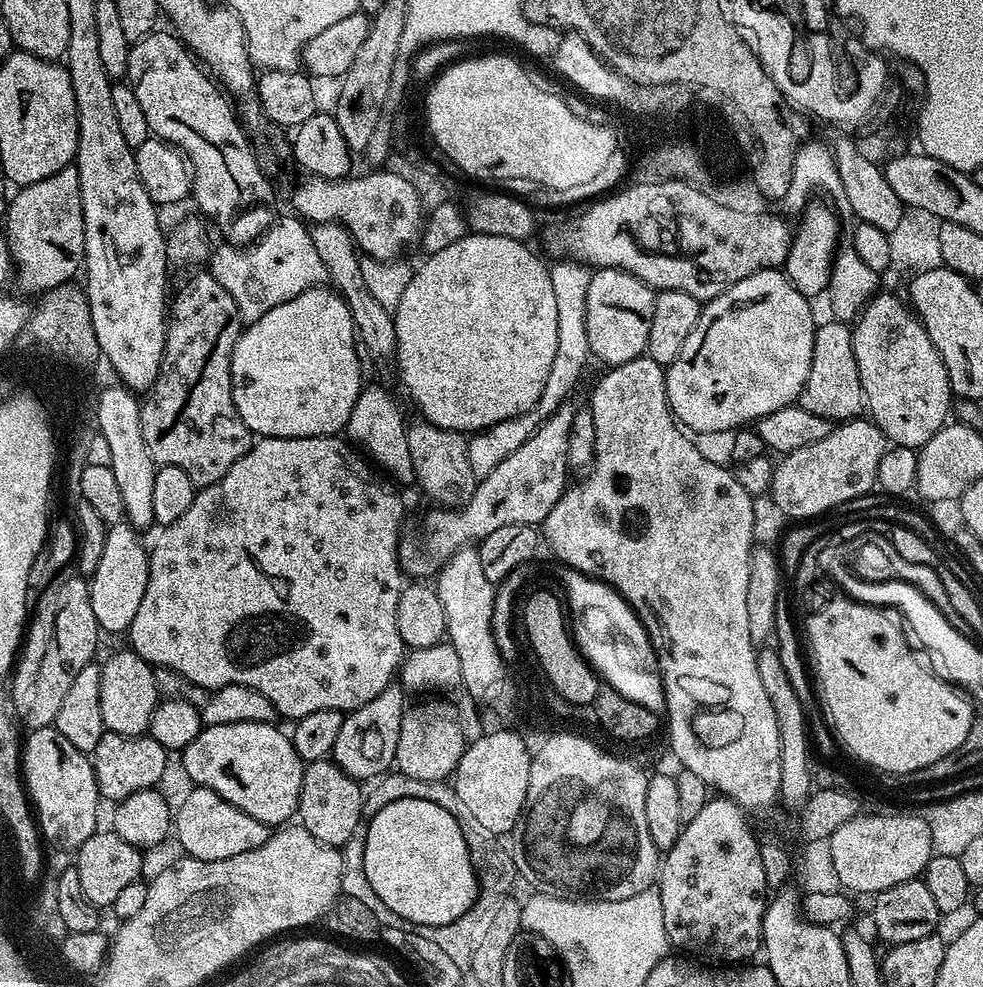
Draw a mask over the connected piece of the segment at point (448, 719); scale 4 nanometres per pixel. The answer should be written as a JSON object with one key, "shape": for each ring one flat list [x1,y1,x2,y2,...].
{"shape":[[428,698,425,704,416,704,405,711,402,718,402,730,398,734,398,750,396,751,395,767,411,778,447,781,455,773,458,762,466,747,464,740,464,724,460,721,460,712,444,698]]}

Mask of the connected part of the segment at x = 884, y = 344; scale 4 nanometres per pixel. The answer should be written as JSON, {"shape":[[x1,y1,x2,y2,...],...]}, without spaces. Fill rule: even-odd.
{"shape":[[888,290,874,295,851,325,854,358,858,362,858,378,864,391,866,412,872,423,878,426,878,430,882,430,889,445,919,450,949,423,948,411,952,408,954,393,946,366,930,334,926,334,924,323,905,301,904,305,898,297,892,295,896,294]]}

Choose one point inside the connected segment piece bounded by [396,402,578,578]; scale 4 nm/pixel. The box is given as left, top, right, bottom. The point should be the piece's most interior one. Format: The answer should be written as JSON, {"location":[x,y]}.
{"location":[522,489]}

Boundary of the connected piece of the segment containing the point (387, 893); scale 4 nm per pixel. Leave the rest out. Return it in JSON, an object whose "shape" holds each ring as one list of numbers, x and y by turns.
{"shape":[[422,798,390,802,370,817,363,836,366,877,399,917,422,926,446,926,475,906,478,885,470,850,454,814,442,806]]}

